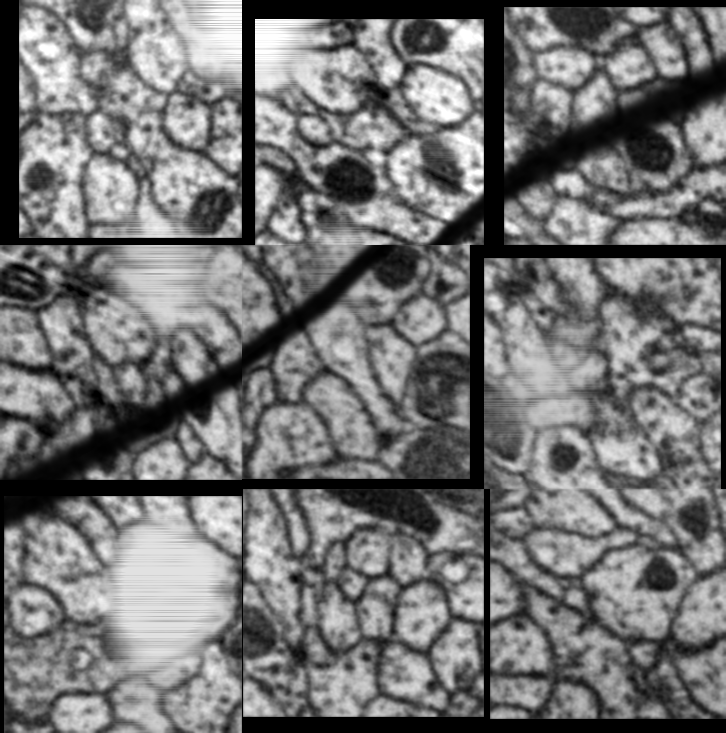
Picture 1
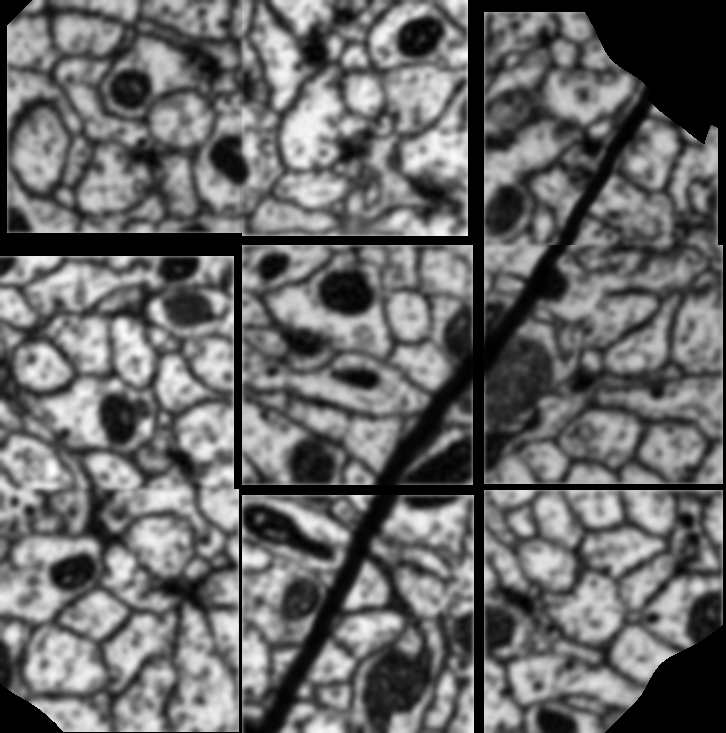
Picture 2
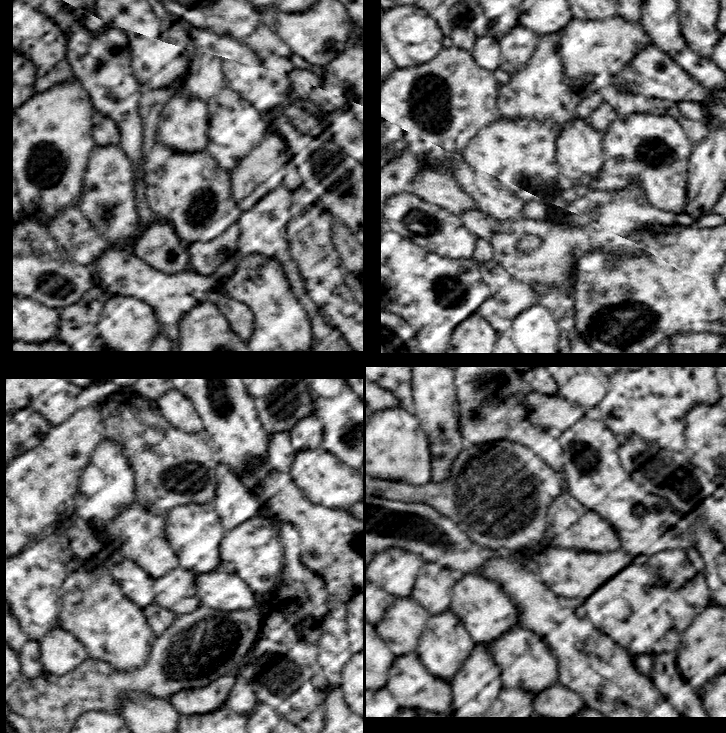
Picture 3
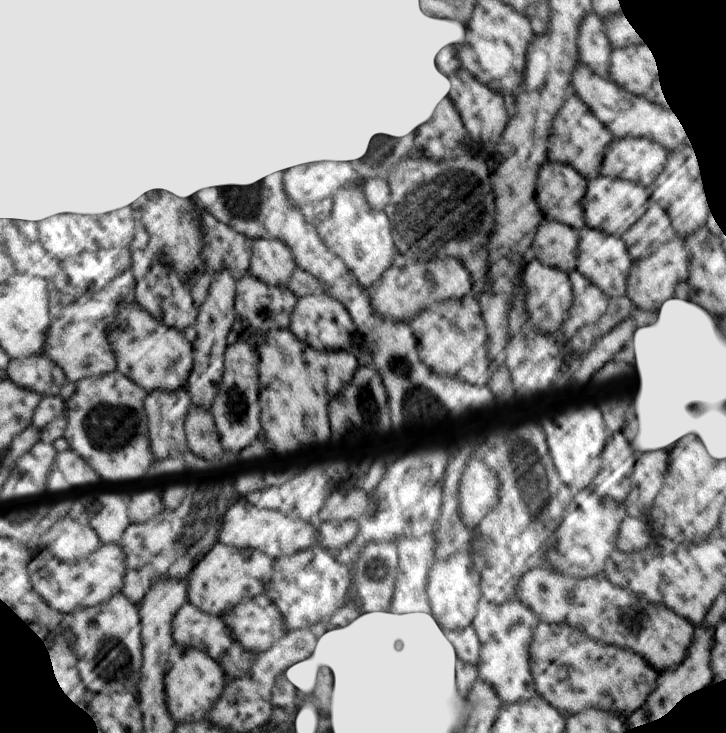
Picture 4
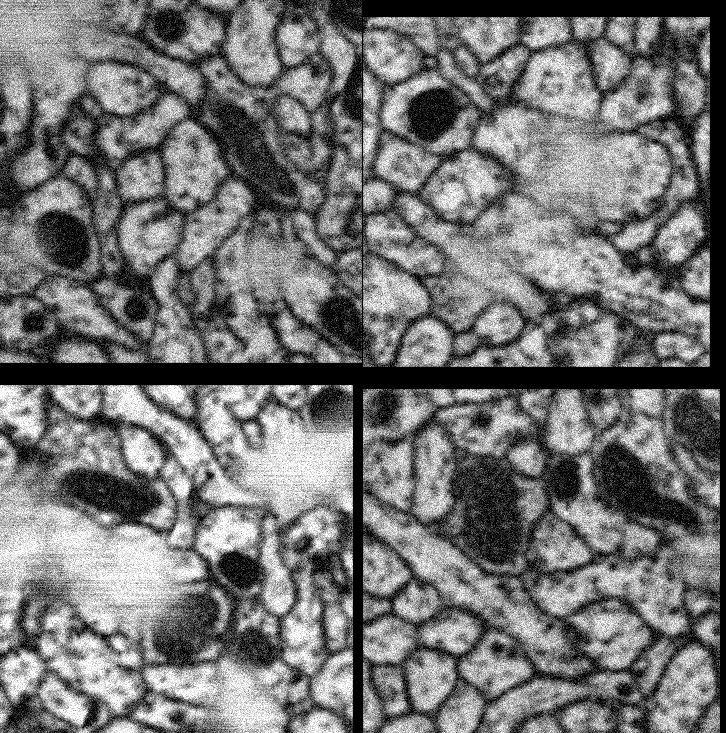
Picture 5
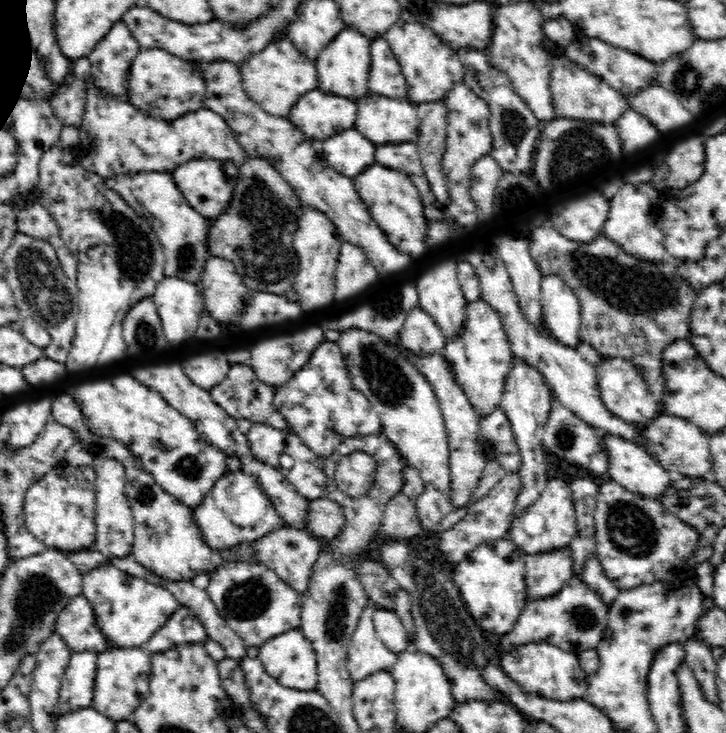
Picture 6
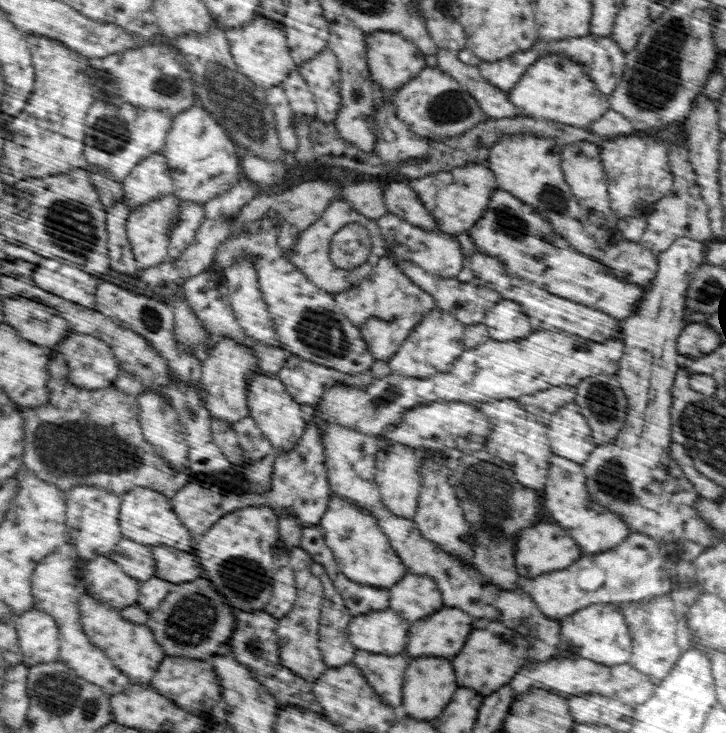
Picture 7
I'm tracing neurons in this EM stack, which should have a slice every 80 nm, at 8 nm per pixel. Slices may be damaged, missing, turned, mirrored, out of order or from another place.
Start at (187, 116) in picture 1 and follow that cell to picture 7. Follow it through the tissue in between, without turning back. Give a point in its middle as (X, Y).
(151, 180)

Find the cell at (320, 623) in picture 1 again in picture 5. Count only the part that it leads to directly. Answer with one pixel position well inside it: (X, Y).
(342, 686)

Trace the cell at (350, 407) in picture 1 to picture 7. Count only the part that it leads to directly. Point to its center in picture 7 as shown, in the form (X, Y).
(398, 477)

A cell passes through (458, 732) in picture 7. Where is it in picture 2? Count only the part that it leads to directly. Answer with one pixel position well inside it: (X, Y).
(651, 505)

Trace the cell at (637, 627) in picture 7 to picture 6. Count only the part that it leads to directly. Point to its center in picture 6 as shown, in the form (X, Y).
(110, 59)

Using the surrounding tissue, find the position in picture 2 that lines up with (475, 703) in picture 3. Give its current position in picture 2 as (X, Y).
(664, 523)

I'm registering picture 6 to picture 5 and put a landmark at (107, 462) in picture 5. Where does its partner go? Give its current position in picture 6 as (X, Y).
(594, 309)

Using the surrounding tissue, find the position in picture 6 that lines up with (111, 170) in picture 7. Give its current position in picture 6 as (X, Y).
(585, 580)

